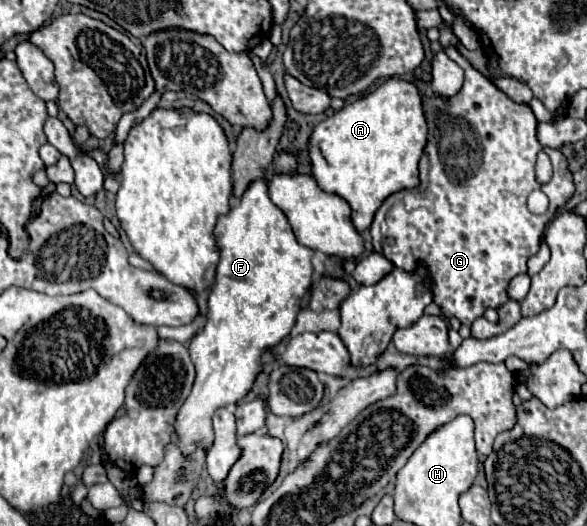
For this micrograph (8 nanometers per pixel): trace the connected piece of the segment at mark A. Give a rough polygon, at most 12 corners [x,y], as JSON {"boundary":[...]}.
{"boundary":[[392,77],[314,127],[320,189],[364,233],[420,185],[428,127]]}

